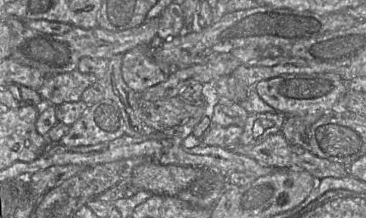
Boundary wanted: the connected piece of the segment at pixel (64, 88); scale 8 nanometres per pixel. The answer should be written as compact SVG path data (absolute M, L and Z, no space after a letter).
M75 69L46 77L38 92L46 102L58 106L66 101L82 100L84 91L97 81L96 75Z

